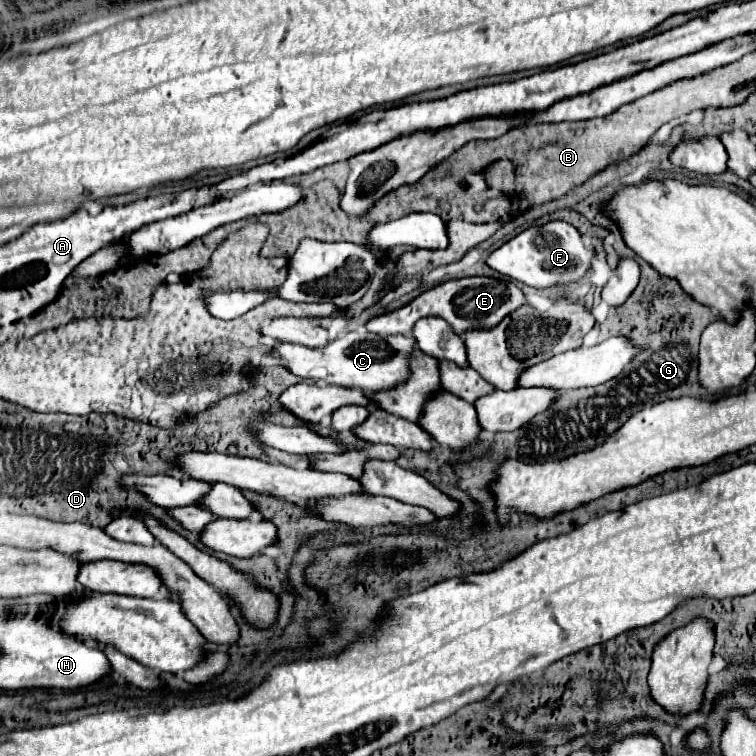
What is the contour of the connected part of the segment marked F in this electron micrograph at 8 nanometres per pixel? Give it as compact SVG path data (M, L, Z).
M550 221L546 225L530 227L530 229L522 231L520 235L516 235L514 239L510 239L502 247L498 247L486 259L486 263L492 269L496 269L520 283L526 283L536 289L546 289L546 287L554 287L554 285L568 285L568 283L580 281L590 271L594 257L596 257L596 251L588 249L584 245L582 235L578 233L578 229L574 225L570 225L566 221Z

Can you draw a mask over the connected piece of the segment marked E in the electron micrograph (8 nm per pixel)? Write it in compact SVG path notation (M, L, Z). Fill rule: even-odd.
M466 277L466 279L452 279L446 281L430 291L424 291L406 307L392 311L382 317L374 317L366 323L366 329L376 335L404 335L412 333L416 321L422 317L442 317L452 325L452 329L460 335L468 329L490 329L498 325L506 315L526 305L526 295L514 281L500 281L492 277Z

